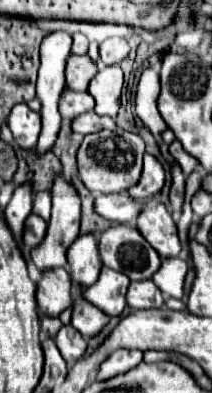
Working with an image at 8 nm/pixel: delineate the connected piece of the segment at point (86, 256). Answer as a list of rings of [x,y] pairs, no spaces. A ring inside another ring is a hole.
[[[93,234],[79,236],[67,250],[67,266],[71,282],[81,288],[89,288],[97,282],[101,270],[101,258],[97,250],[97,238]]]

